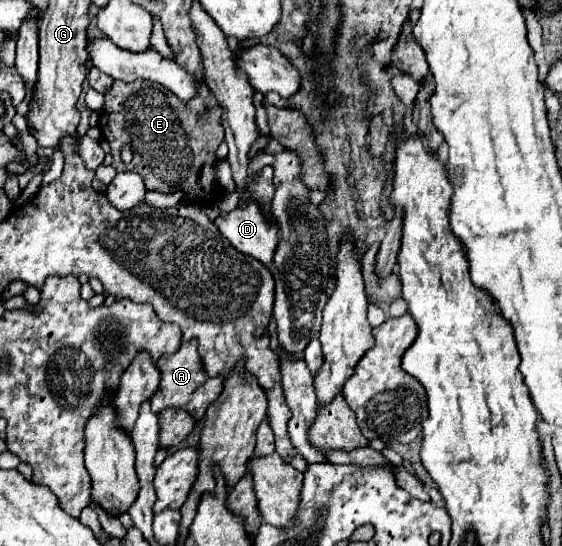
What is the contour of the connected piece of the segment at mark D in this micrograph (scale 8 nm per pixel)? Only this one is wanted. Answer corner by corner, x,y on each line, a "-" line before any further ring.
249,203
245,209
237,207
235,211
217,217
215,225
237,251
255,257
267,267
271,265
279,235
273,221
263,215
257,203

